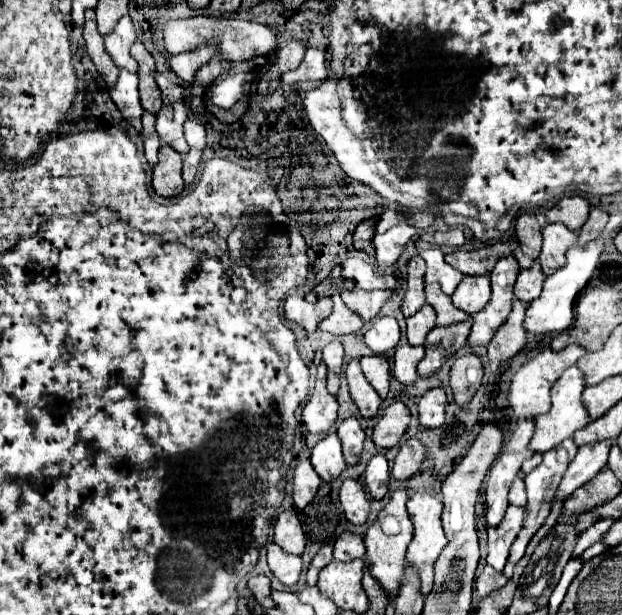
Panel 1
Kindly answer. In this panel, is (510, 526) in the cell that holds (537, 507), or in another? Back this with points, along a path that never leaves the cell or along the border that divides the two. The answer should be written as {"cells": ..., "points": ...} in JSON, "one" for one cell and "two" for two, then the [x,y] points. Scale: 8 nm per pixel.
{"cells":"two","points":[[504,571],[511,545],[518,537],[524,523],[525,507]]}

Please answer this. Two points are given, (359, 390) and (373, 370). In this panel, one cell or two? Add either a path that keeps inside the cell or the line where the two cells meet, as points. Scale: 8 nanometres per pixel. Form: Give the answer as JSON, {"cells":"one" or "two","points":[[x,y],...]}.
{"cells":"two","points":[[362,370],[366,380],[374,387],[380,398],[383,399]]}

